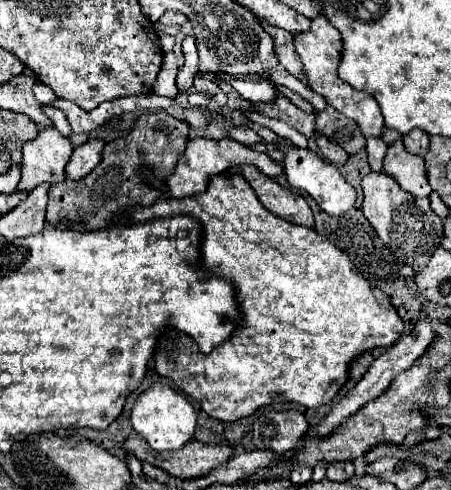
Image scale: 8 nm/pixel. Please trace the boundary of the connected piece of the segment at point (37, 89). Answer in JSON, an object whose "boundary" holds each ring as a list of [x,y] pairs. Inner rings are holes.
{"boundary":[[[40,81],[34,83],[34,95],[36,95],[36,99],[38,99],[42,105],[52,105],[52,103],[58,99],[58,95],[56,95],[48,85],[44,85],[44,83],[40,83]]]}

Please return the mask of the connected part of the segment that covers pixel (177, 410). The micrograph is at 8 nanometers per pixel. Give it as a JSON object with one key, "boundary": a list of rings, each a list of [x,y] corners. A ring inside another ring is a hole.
{"boundary":[[[158,381],[152,387],[148,387],[144,393],[138,395],[134,409],[132,409],[132,427],[148,441],[148,445],[156,451],[168,451],[168,449],[180,449],[186,441],[194,437],[196,427],[196,413],[190,401],[172,389],[170,385]]]}

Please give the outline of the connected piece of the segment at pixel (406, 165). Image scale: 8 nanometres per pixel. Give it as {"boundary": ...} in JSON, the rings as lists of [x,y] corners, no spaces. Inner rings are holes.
{"boundary":[[[396,141],[384,159],[384,171],[386,175],[390,175],[392,179],[396,179],[396,183],[416,195],[416,197],[428,197],[432,193],[432,187],[428,183],[428,175],[426,175],[426,167],[424,167],[424,159],[418,155],[410,155],[402,141]]]}

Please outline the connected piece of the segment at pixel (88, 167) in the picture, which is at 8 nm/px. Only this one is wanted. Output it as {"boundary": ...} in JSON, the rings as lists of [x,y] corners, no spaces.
{"boundary":[[[88,139],[80,147],[76,147],[68,161],[68,167],[66,167],[66,179],[78,181],[78,179],[86,177],[98,165],[98,161],[102,157],[102,149],[104,149],[102,139]]]}

